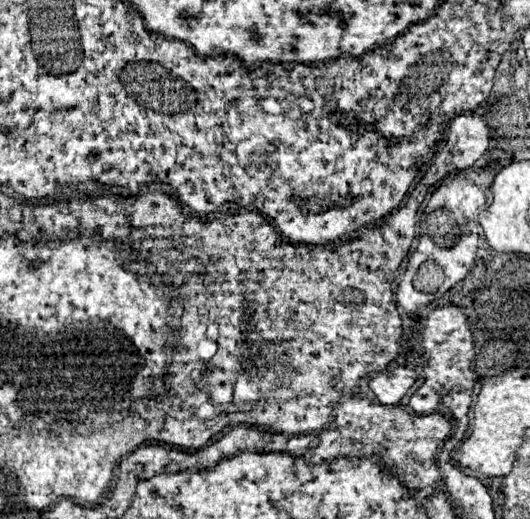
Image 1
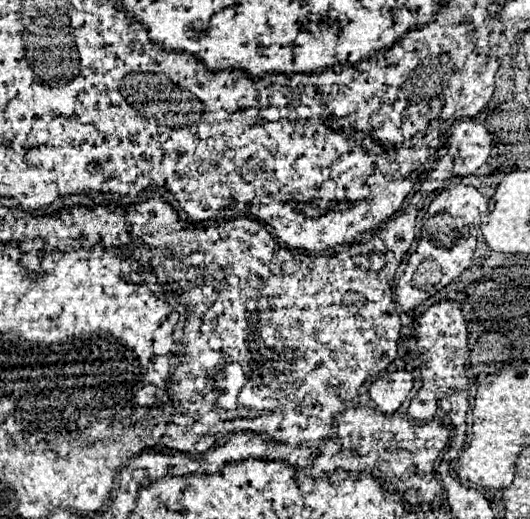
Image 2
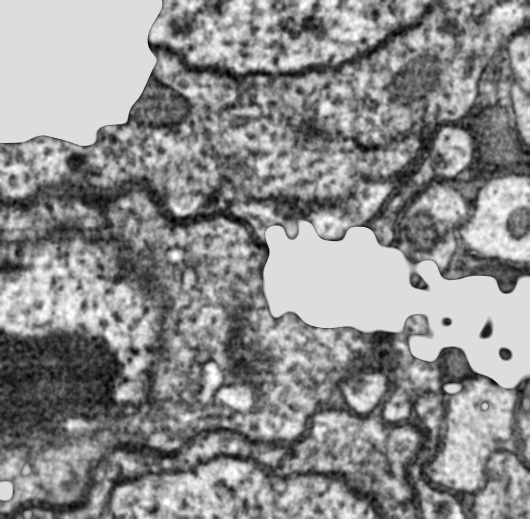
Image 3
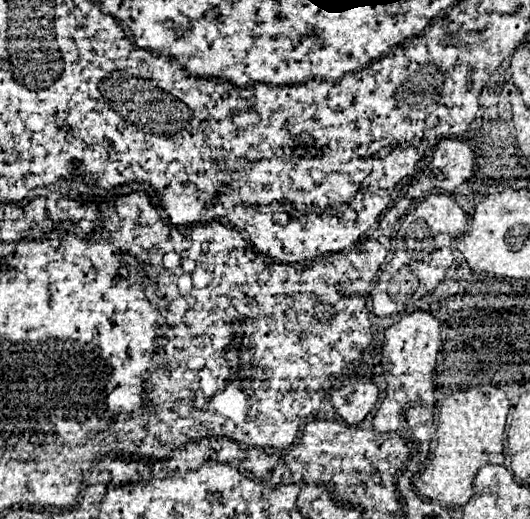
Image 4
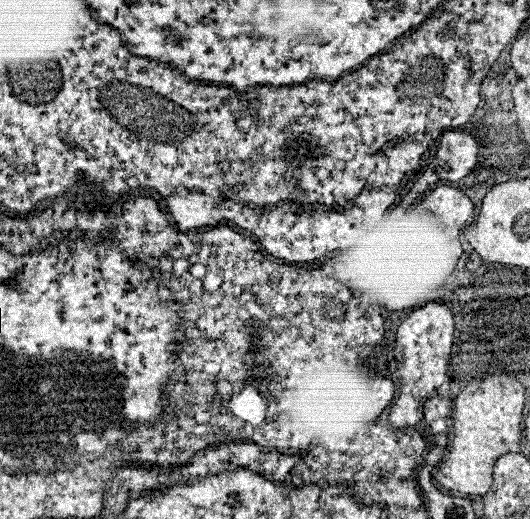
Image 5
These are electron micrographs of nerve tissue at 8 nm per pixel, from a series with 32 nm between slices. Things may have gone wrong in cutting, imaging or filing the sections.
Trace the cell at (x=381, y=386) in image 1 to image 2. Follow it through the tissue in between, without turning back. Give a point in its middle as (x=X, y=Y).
(x=392, y=390)

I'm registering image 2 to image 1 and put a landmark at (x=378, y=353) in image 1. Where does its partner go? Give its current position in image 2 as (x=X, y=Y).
(x=379, y=357)

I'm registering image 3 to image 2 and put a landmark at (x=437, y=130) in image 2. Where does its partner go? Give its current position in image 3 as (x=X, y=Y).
(x=419, y=134)

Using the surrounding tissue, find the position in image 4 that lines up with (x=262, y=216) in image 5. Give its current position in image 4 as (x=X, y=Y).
(x=255, y=214)

